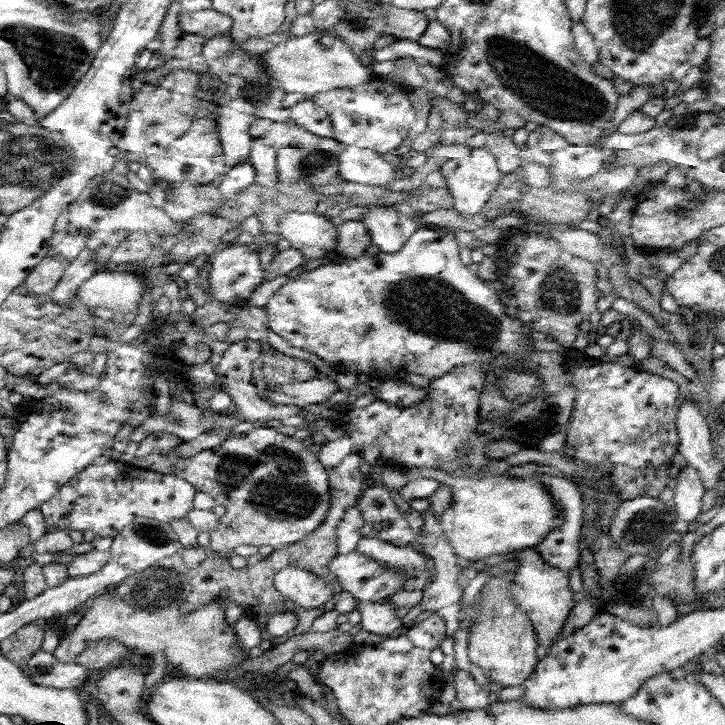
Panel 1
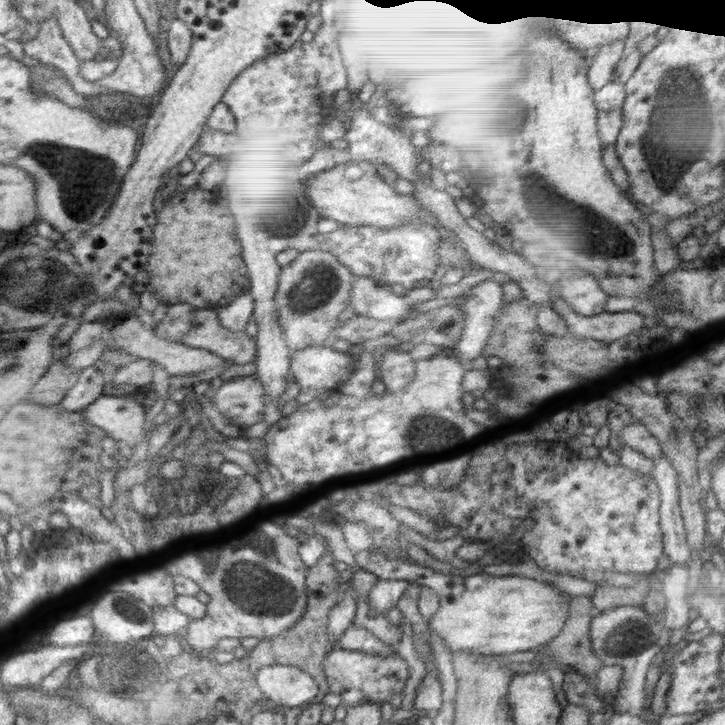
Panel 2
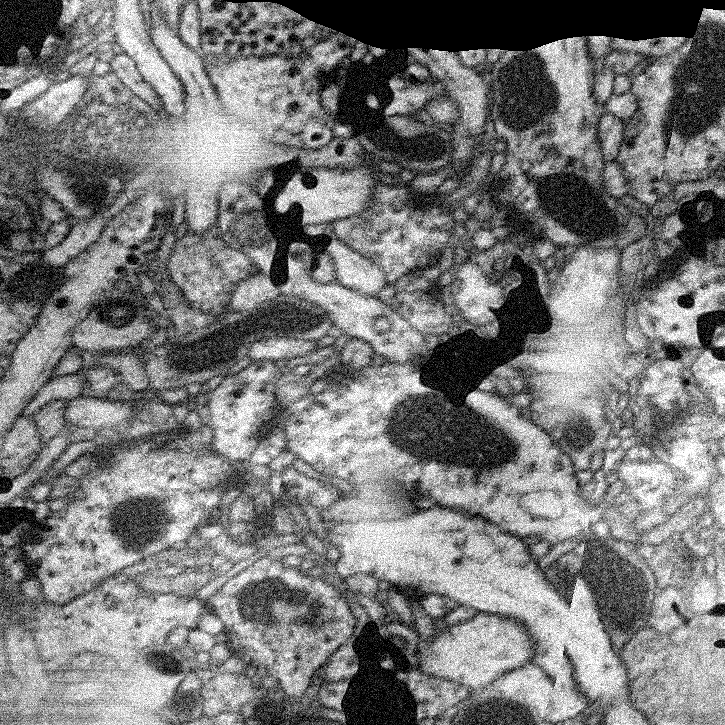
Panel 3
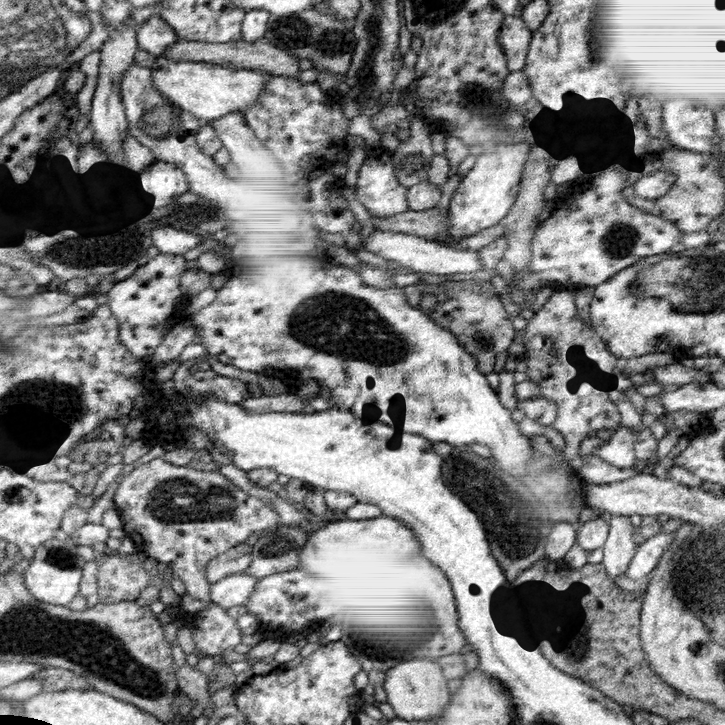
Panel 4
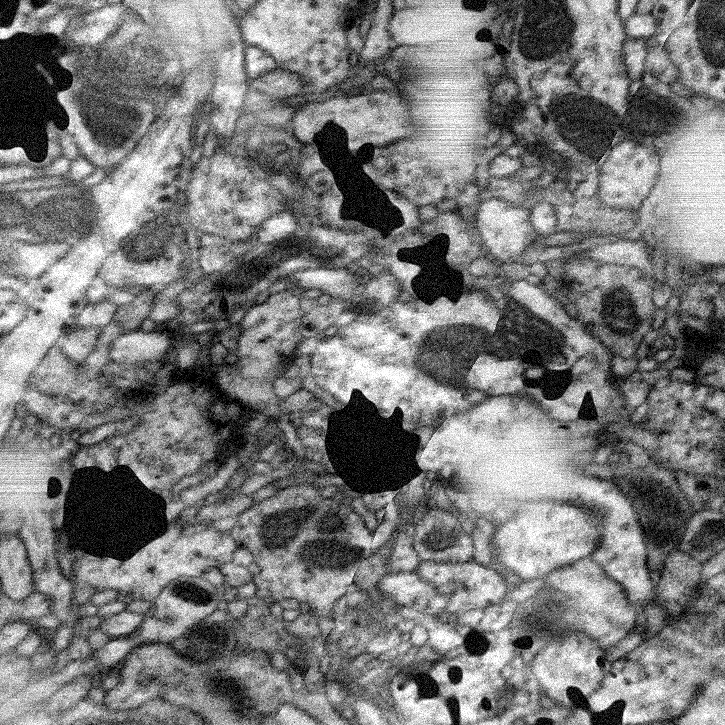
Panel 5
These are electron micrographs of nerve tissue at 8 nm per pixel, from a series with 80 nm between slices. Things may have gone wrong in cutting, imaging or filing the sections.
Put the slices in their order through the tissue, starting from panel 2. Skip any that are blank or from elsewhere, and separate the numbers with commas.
2, 1, 5, 3, 4

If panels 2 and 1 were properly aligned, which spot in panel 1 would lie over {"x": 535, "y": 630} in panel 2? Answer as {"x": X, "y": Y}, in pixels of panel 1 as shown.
{"x": 550, "y": 526}

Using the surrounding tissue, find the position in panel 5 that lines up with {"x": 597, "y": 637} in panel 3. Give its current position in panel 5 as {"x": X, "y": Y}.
{"x": 638, "y": 561}

